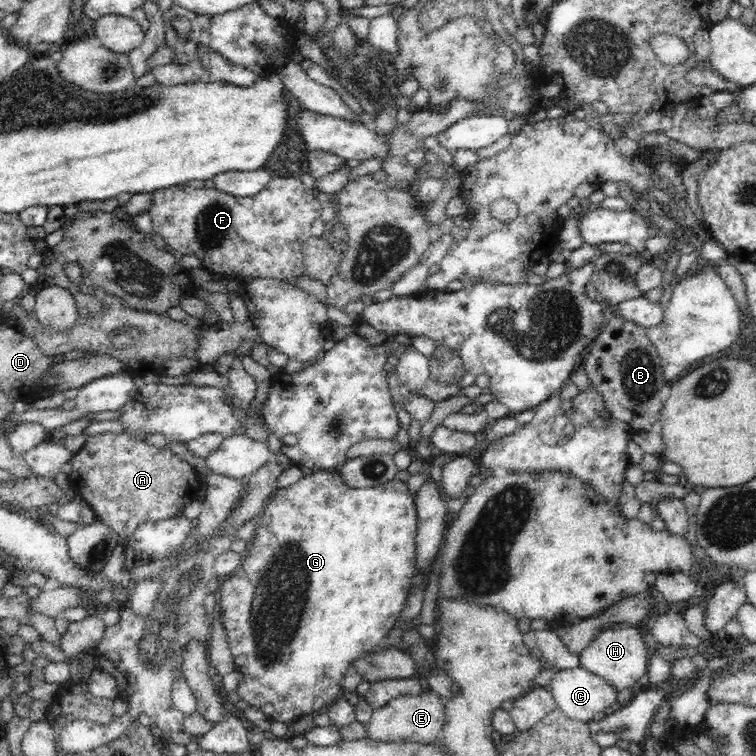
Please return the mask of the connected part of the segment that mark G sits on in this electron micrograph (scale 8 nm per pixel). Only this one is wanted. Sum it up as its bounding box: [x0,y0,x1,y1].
[216,470,417,724]

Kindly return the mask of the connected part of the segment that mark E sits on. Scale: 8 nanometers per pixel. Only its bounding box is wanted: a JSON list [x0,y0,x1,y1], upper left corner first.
[367,691,445,741]

